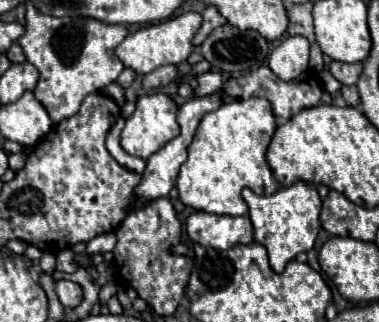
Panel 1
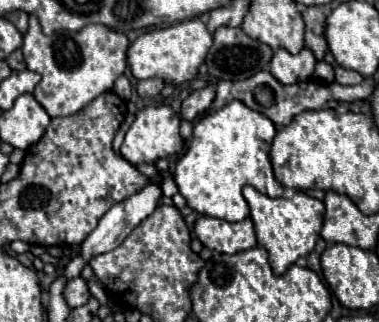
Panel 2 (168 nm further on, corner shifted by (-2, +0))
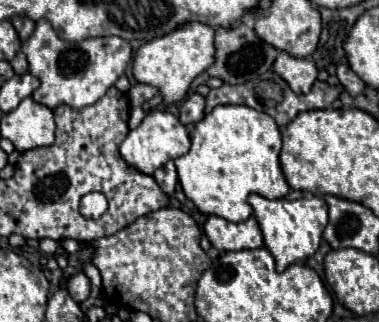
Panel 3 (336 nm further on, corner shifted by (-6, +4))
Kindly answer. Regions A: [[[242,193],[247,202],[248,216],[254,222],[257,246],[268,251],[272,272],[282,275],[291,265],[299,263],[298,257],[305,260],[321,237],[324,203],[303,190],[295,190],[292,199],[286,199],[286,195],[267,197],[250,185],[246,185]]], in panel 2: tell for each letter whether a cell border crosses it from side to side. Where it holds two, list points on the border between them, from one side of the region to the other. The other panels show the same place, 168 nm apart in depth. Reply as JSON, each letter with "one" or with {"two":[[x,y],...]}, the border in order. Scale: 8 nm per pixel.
{"A":"one"}

